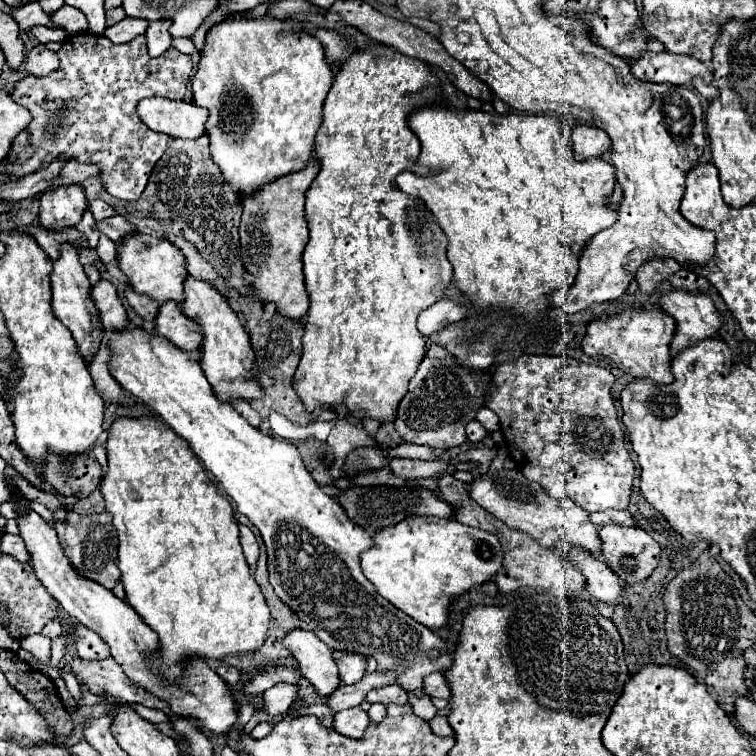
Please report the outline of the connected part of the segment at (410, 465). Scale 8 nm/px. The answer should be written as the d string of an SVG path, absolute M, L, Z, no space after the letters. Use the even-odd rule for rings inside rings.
M393 458L389 462L393 472L401 478L429 478L429 476L439 476L445 472L447 464L443 460L411 460L411 458Z

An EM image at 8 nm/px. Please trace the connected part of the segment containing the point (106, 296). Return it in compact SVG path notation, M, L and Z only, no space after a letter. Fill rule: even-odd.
M99 280L97 286L91 290L93 302L99 312L99 322L103 326L103 332L123 332L129 328L129 318L127 312L117 296L117 290L111 282Z

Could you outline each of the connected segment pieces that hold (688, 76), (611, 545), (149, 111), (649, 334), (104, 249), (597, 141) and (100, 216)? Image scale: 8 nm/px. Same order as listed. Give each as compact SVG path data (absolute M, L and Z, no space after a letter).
M667 50L663 52L641 52L639 58L631 60L631 72L635 78L639 80L655 80L655 82L669 82L669 84L691 84L691 80L695 76L701 76L705 82L713 80L713 72L699 62L695 56L687 56L687 54L671 54Z
M607 524L599 530L599 536L603 540L603 556L605 562L609 562L609 568L615 568L617 576L625 580L625 584L635 584L645 580L653 568L659 562L661 546L651 538L651 534L637 526L619 526L619 524Z
M143 98L137 104L139 118L147 128L175 138L197 138L205 134L207 110L193 102L179 102L171 98Z
M623 308L617 314L599 316L587 326L583 338L583 352L615 366L633 378L651 378L657 384L669 384L671 376L671 354L669 344L675 334L675 320L659 308Z
M101 236L95 250L97 250L99 260L115 260L115 242L111 242L109 238Z
M577 124L571 128L571 144L573 144L573 154L575 160L585 160L589 156L601 156L611 148L611 140L605 130L587 126L587 124Z
M99 198L89 202L89 210L91 210L91 214L95 216L97 222L99 222L99 220L105 220L105 218L109 218L109 216L115 214L115 210L113 210L107 202L103 202L103 200L99 200Z

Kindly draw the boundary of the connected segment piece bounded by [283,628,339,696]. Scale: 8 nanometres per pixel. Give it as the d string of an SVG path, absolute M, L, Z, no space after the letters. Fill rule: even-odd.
M293 628L283 636L283 646L293 654L299 664L299 674L315 686L319 696L327 696L339 686L331 650L313 632Z

